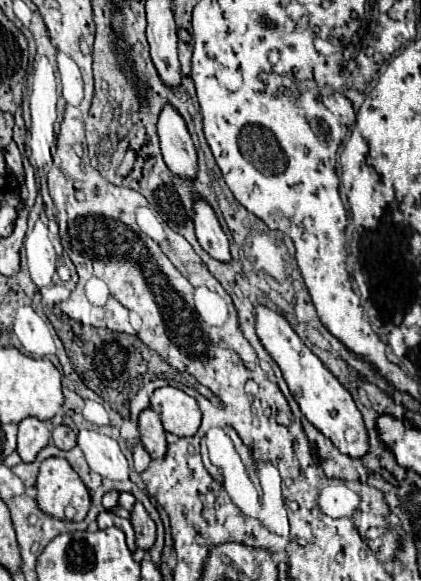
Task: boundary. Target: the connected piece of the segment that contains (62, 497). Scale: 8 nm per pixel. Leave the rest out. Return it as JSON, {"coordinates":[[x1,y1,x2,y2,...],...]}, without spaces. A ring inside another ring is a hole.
{"coordinates":[[46,458,36,478,38,508,54,518,64,520,64,508,74,506,74,522,86,518,90,510,90,494,80,476,64,458]]}

